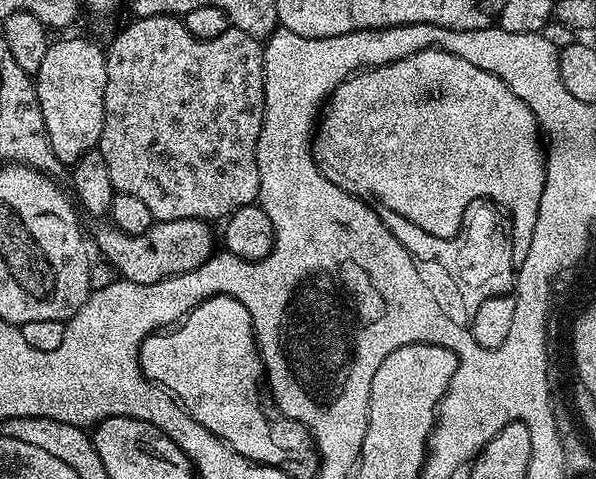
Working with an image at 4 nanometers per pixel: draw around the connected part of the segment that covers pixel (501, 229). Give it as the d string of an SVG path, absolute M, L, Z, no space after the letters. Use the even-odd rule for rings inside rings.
M494 202L488 205L473 205L468 203L468 208L478 209L478 213L464 211L462 229L454 237L440 239L436 235L428 235L428 231L420 231L416 223L408 223L404 215L396 215L396 211L388 211L388 207L377 206L380 219L392 235L408 250L414 257L426 257L426 261L439 261L443 271L450 269L450 277L455 281L452 285L453 292L473 294L473 289L488 289L484 291L498 291L503 287L502 280L505 279L506 268L514 265L512 251L514 244L510 238L511 228L503 210ZM414 233L414 237L410 237Z

